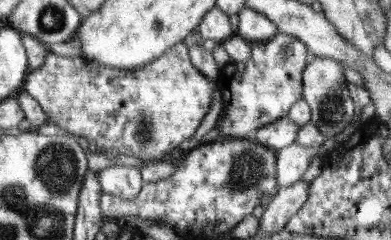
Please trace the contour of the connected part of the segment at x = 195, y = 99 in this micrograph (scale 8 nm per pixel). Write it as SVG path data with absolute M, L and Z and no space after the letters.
M183 41L168 48L166 53L149 64L130 70L106 67L80 56L65 57L49 52L43 66L40 69L30 69L22 85L22 89L41 105L49 124L94 141L98 151L112 149L127 157L139 157L144 164L169 159L172 151L182 141L194 135L208 113L217 87L217 80L206 77L192 65L189 48Z

